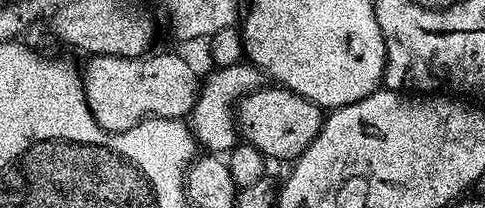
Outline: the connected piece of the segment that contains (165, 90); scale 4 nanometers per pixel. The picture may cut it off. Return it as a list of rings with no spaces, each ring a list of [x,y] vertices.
[[[93,55],[82,68],[83,92],[95,120],[106,131],[124,131],[143,119],[183,119],[198,101],[201,75],[179,55],[155,55],[130,59]]]

